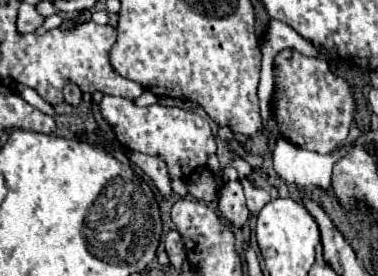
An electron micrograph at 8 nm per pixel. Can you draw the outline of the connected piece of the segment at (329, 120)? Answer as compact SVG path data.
M280 51L274 63L278 69L274 71L276 93L272 109L282 137L306 151L332 153L336 145L346 139L352 125L354 101L348 83L332 75L326 61L304 57L296 51Z

